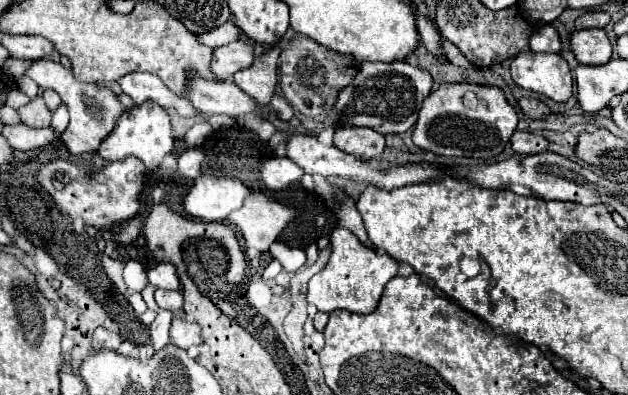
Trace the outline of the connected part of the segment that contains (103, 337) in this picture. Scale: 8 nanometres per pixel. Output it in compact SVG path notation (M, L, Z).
M99 327L93 333L93 343L95 343L95 349L117 351L119 345L121 345L121 337L119 337L119 333L113 333L113 331L107 331L107 329Z

